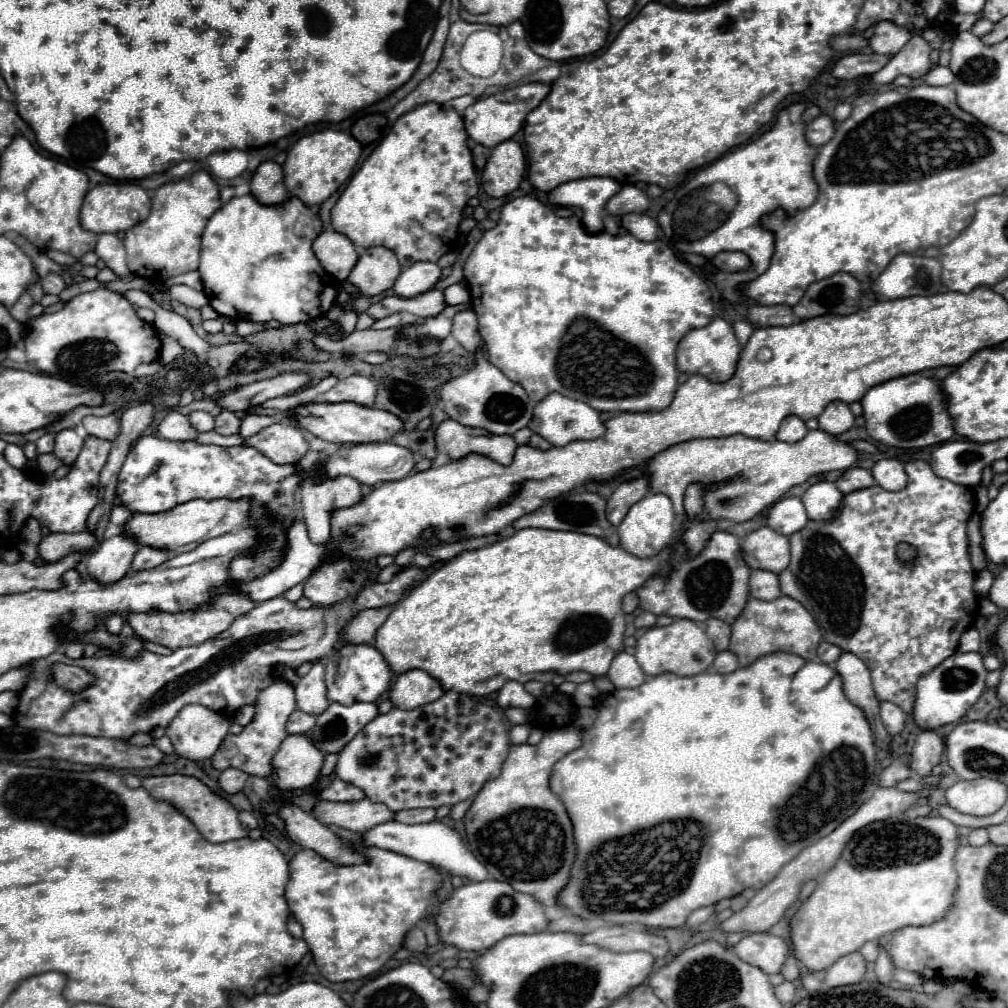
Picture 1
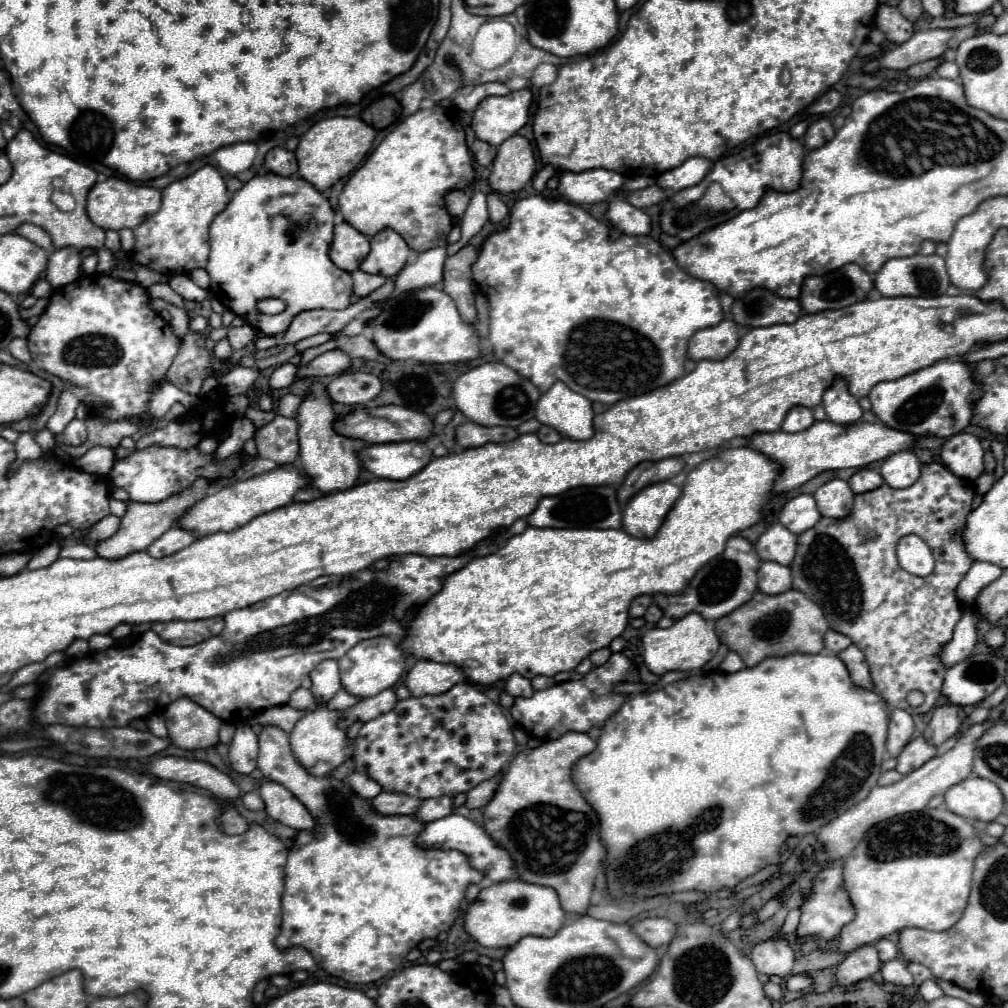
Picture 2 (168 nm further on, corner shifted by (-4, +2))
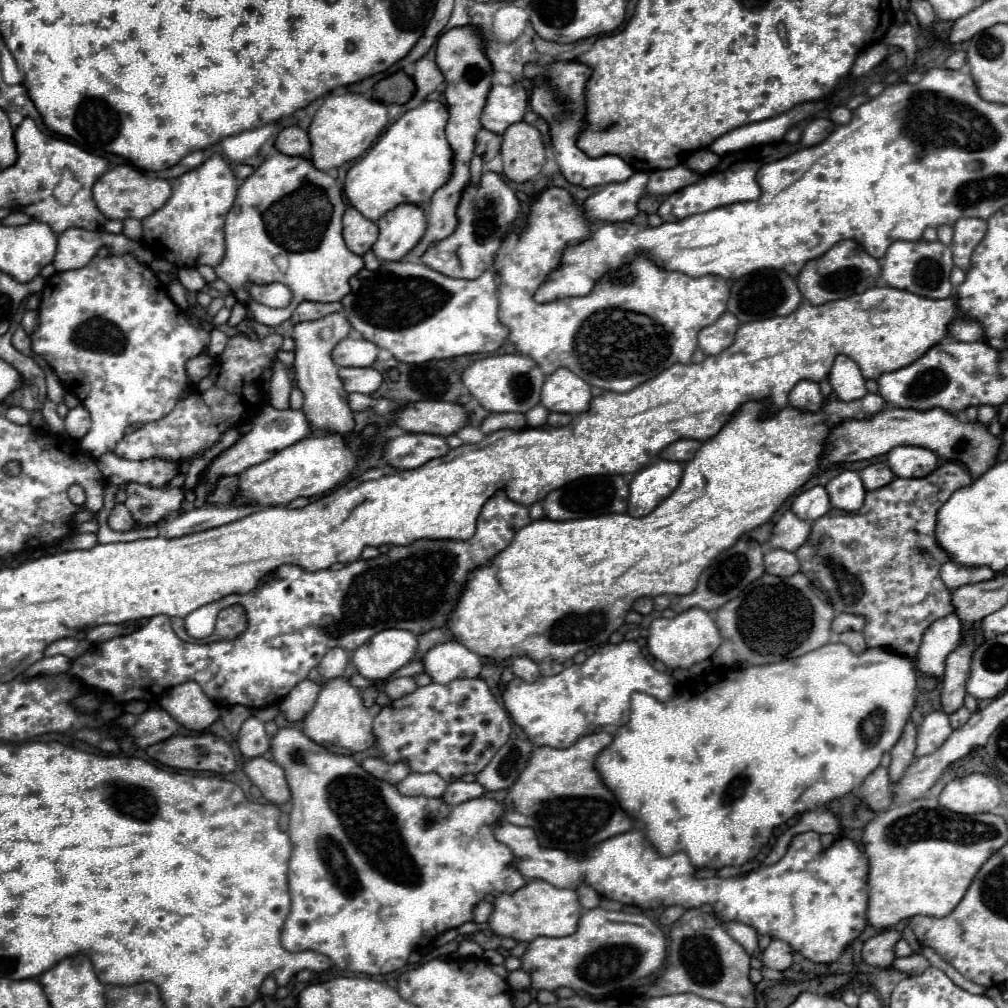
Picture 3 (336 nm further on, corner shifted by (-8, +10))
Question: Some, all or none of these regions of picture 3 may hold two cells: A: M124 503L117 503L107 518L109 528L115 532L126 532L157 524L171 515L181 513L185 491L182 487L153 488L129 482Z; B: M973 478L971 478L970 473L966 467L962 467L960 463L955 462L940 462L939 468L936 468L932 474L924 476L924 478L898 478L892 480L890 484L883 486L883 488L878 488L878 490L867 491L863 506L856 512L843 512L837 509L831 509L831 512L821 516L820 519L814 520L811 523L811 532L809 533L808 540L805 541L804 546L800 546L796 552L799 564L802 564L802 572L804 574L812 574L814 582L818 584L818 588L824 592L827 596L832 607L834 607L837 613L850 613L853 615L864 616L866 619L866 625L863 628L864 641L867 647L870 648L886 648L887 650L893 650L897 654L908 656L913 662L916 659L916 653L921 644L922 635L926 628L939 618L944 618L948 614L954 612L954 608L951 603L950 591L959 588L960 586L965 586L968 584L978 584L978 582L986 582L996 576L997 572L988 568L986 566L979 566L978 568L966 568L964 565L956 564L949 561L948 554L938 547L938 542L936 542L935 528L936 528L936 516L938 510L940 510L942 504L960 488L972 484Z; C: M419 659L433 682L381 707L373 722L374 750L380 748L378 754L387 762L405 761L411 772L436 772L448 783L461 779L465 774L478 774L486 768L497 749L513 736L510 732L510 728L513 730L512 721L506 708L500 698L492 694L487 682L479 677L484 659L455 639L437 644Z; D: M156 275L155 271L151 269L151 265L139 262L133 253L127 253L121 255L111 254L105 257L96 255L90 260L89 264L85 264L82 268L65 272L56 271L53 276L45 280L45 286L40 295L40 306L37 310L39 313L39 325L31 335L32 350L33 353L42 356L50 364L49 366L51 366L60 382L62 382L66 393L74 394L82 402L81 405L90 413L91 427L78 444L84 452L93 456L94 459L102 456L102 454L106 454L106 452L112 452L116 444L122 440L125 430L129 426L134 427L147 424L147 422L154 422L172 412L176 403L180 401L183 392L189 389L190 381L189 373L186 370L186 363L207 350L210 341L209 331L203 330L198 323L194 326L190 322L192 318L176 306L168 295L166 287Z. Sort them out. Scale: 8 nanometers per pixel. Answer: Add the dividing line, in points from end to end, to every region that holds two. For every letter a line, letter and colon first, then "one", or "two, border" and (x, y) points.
A: two, border (124, 503), (131, 515), (139, 526)
B: two, border (948, 561), (940, 567), (939, 576), (949, 591)
C: two, border (478, 677), (453, 679), (447, 683), (433, 681)
D: one

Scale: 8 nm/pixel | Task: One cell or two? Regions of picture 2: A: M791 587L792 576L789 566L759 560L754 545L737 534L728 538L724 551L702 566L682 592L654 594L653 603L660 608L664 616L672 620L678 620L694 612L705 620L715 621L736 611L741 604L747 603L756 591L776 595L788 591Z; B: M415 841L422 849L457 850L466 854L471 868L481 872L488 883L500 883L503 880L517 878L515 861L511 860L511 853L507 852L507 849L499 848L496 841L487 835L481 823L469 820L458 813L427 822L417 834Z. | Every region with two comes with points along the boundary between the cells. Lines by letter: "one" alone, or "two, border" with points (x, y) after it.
A: two, border (761, 561), (756, 572), (757, 590)
B: one

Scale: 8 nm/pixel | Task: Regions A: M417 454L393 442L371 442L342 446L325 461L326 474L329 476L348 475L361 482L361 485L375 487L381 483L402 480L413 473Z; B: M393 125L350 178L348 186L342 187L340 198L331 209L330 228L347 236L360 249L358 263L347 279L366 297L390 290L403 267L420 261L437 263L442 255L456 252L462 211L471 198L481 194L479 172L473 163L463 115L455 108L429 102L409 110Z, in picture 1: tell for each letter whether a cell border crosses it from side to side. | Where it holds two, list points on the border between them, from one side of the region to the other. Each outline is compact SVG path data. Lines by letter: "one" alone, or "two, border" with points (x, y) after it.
A: one
B: two, border (360, 249), (371, 245), (385, 245), (395, 253), (402, 267)

